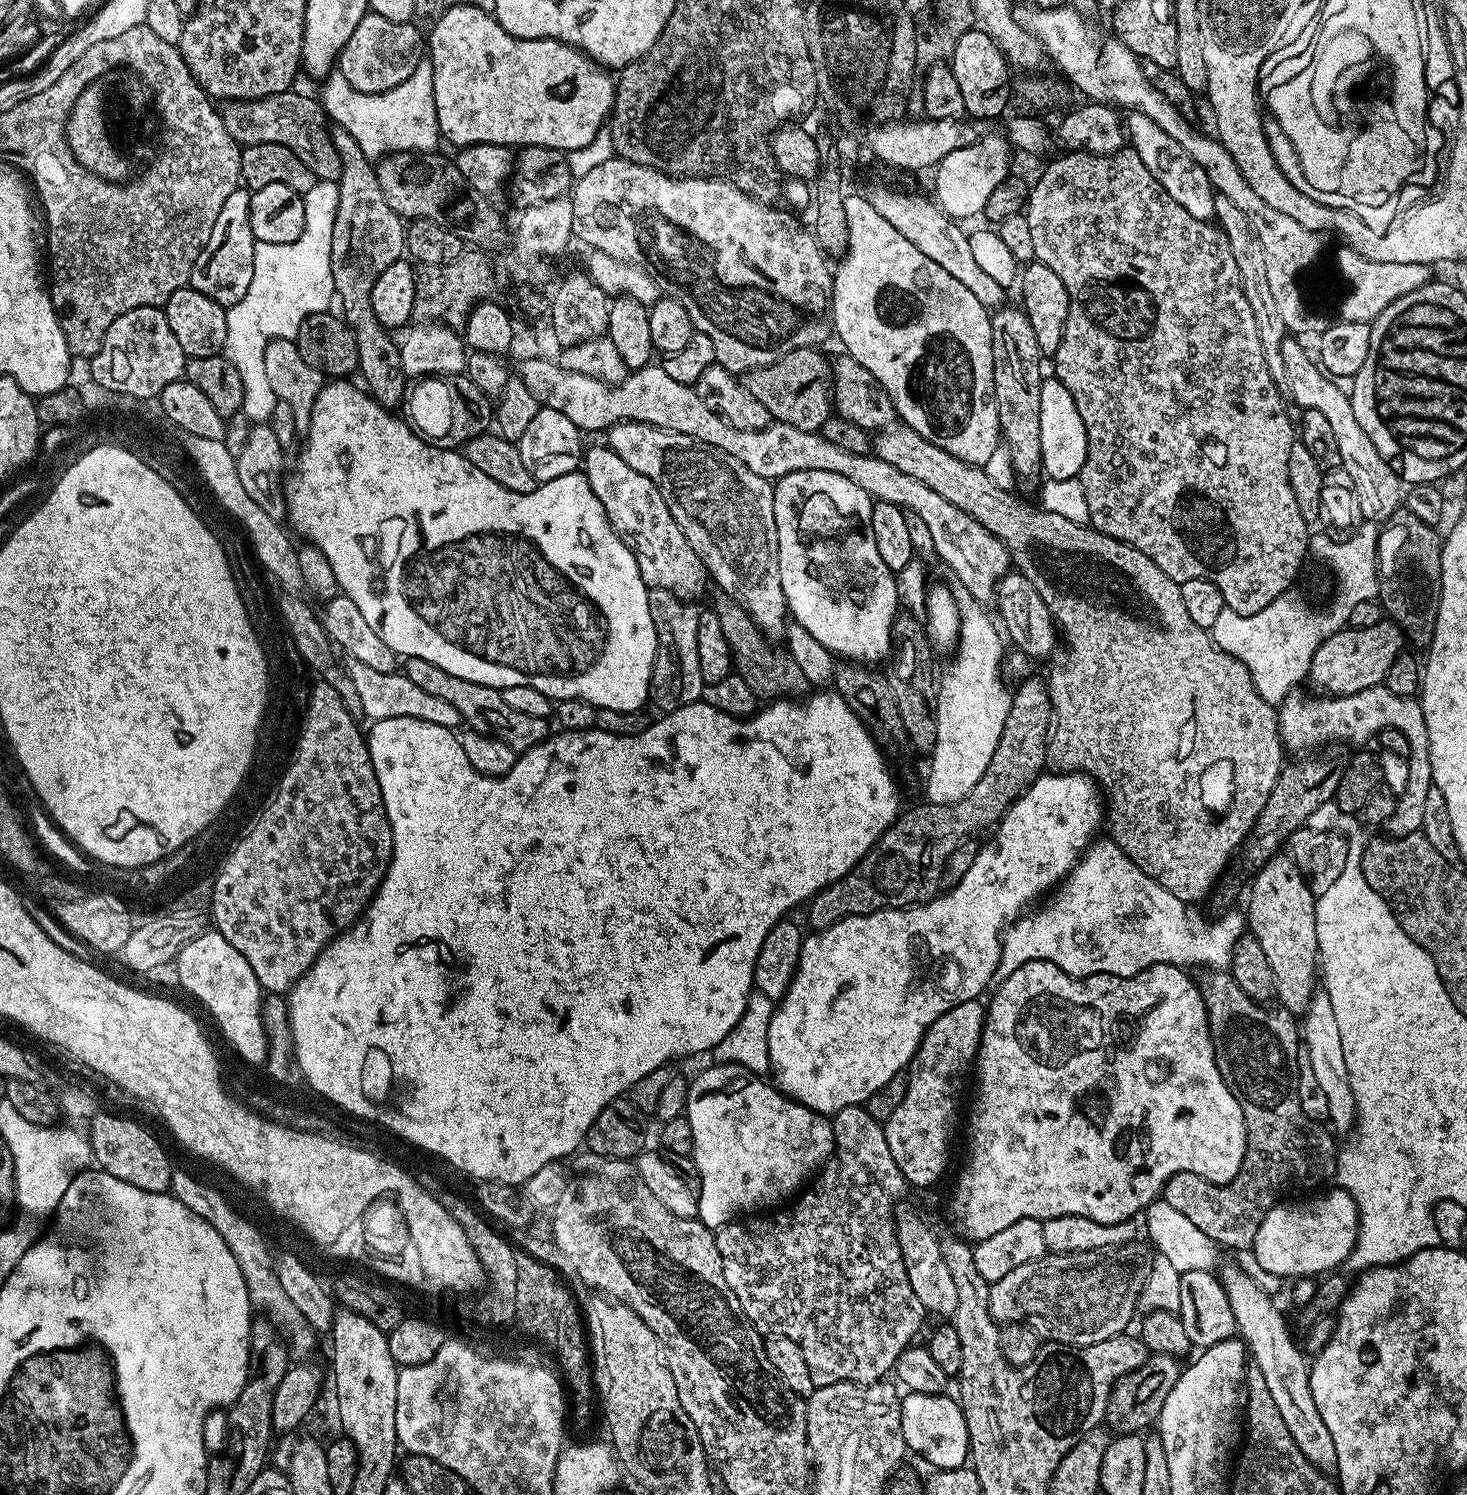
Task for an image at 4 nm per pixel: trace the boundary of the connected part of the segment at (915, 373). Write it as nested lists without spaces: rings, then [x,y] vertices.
[[[848,194],[845,195],[844,202],[846,225],[849,227],[848,251],[835,265],[832,278],[832,327],[835,335],[837,337],[840,335],[840,340],[844,343],[843,351],[858,362],[862,362],[862,366],[866,366],[866,370],[874,374],[874,378],[884,387],[886,394],[890,394],[892,405],[896,407],[897,417],[907,427],[922,434],[926,442],[934,442],[934,446],[942,446],[942,450],[954,454],[954,458],[962,458],[962,462],[967,464],[984,466],[990,454],[1002,442],[998,410],[994,402],[992,318],[989,309],[985,308],[982,302],[978,302],[978,298],[974,298],[974,294],[970,294],[970,290],[966,290],[966,286],[962,286],[962,282],[954,278],[954,274],[946,274],[946,270],[942,270],[942,266],[938,266],[934,258],[926,258],[926,254],[922,254],[922,250],[918,250],[914,242],[906,242],[906,238],[902,238],[902,234],[898,234],[898,230],[894,230],[894,226],[890,226],[890,222],[886,222],[886,218],[882,218],[882,214],[874,210],[874,206],[870,206],[867,195]]]

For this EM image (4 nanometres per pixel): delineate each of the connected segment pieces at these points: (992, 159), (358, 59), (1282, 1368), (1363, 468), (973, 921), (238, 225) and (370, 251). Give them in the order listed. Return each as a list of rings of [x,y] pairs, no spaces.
[[[985,134],[976,144],[947,154],[934,168],[936,174],[935,203],[957,222],[964,222],[967,216],[979,217],[986,206],[986,198],[1002,181],[1009,179],[1008,151],[1010,145],[1003,135]]]
[[[369,10],[354,26],[354,34],[346,42],[338,57],[338,75],[341,80],[350,82],[350,86],[366,94],[378,94],[406,82],[418,70],[420,61],[426,52],[426,40],[415,28],[415,23],[390,22],[378,13]]]
[[[1236,1264],[1222,1268],[1218,1275],[1226,1290],[1226,1298],[1230,1298],[1230,1310],[1234,1310],[1239,1339],[1243,1340],[1251,1363],[1262,1370],[1262,1378],[1266,1378],[1266,1386],[1282,1414],[1282,1422],[1286,1422],[1286,1430],[1290,1430],[1290,1438],[1294,1438],[1298,1450],[1306,1454],[1315,1468],[1325,1474],[1331,1473],[1336,1467],[1334,1438],[1330,1438],[1330,1430],[1326,1430],[1326,1422],[1322,1422],[1322,1414],[1318,1414],[1318,1406],[1314,1406],[1314,1394],[1310,1390],[1312,1370],[1309,1357],[1299,1343],[1292,1341],[1283,1314],[1272,1308],[1272,1300],[1264,1293],[1263,1286],[1254,1277],[1247,1276]]]
[[[1285,338],[1282,342],[1282,362],[1286,362],[1286,374],[1288,375],[1286,381],[1287,391],[1290,393],[1290,396],[1290,391],[1292,391],[1292,396],[1300,403],[1299,407],[1301,409],[1322,410],[1322,415],[1329,420],[1330,427],[1334,429],[1334,439],[1338,441],[1338,450],[1342,450],[1342,467],[1350,474],[1350,478],[1354,478],[1354,486],[1358,490],[1358,504],[1361,517],[1368,522],[1388,520],[1402,504],[1402,480],[1398,475],[1397,469],[1389,461],[1384,460],[1382,454],[1378,454],[1378,450],[1371,438],[1366,434],[1366,430],[1362,430],[1362,426],[1358,426],[1358,418],[1354,418],[1354,410],[1352,409],[1349,393],[1345,389],[1343,392],[1336,385],[1339,383],[1333,377],[1327,375],[1313,357],[1311,360],[1308,357],[1307,350],[1296,340],[1299,339]]]
[[[1049,771],[1047,774],[1037,776],[1024,789],[1024,793],[1004,812],[991,833],[991,835],[993,834],[992,840],[979,845],[974,858],[974,866],[970,866],[970,870],[966,870],[966,874],[957,884],[953,884],[947,889],[948,893],[945,891],[943,894],[937,894],[926,903],[913,904],[911,908],[886,907],[879,908],[876,912],[865,916],[844,916],[832,923],[829,928],[821,928],[805,935],[796,974],[786,994],[773,1007],[770,1018],[770,1034],[768,1035],[770,1062],[768,1066],[771,1079],[776,1087],[791,1100],[796,1100],[802,1106],[829,1118],[835,1116],[838,1110],[846,1110],[846,1106],[867,1105],[870,1094],[874,1094],[874,1090],[886,1086],[886,1082],[890,1082],[890,1078],[901,1075],[907,1069],[912,1062],[913,1054],[916,1053],[916,1048],[920,1045],[920,1040],[938,1017],[962,1002],[970,1002],[983,997],[983,992],[989,991],[992,975],[998,966],[1002,933],[1006,926],[1013,923],[1027,909],[1024,908],[1027,904],[1038,899],[1043,892],[1049,893],[1060,881],[1063,881],[1064,877],[1076,867],[1080,857],[1088,851],[1097,835],[1095,832],[1099,828],[1102,828],[1102,792],[1096,781],[1091,776],[1079,772]]]
[[[241,186],[230,194],[230,198],[226,198],[214,222],[214,230],[210,230],[210,242],[194,262],[191,287],[225,306],[242,302],[242,298],[246,298],[246,290],[250,290],[250,278],[254,278],[254,250],[257,243],[254,230],[250,230],[251,197],[252,192]]]
[[[336,128],[331,133],[332,145],[338,150],[340,162],[342,165],[342,175],[338,181],[340,193],[338,194],[338,206],[336,207],[336,217],[332,227],[332,249],[330,250],[330,262],[332,263],[332,286],[335,299],[340,300],[339,311],[342,313],[342,319],[345,324],[351,328],[356,336],[356,345],[358,346],[358,369],[359,375],[364,375],[362,381],[363,387],[369,396],[382,405],[383,408],[396,410],[396,407],[403,405],[406,400],[406,377],[402,370],[400,361],[400,345],[394,339],[393,333],[384,328],[382,322],[374,314],[374,302],[372,301],[372,291],[374,284],[378,282],[378,274],[386,270],[386,266],[391,266],[393,262],[401,259],[406,252],[406,224],[402,217],[390,210],[382,190],[378,186],[375,167],[370,163],[370,158],[362,154],[358,142],[350,138],[346,130]]]

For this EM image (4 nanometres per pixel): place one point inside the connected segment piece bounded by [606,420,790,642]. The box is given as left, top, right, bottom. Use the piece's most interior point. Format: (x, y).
(726, 511)

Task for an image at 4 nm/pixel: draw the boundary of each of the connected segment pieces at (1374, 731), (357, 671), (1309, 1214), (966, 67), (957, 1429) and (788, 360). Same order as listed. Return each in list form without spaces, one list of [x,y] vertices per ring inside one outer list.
[[[1384,685],[1367,687],[1358,694],[1329,696],[1317,695],[1318,698],[1304,698],[1298,692],[1288,695],[1279,705],[1280,739],[1287,751],[1294,754],[1306,754],[1315,751],[1334,740],[1350,742],[1364,746],[1368,740],[1373,740],[1384,731],[1393,730],[1402,735],[1410,743],[1408,765],[1410,766],[1410,782],[1406,782],[1406,790],[1396,797],[1394,814],[1386,818],[1382,828],[1387,835],[1394,838],[1405,837],[1406,834],[1419,832],[1423,829],[1423,815],[1434,791],[1433,767],[1430,766],[1429,731],[1426,728],[1424,707],[1417,697],[1402,696],[1391,693]]]
[[[345,659],[342,665],[354,682],[355,688],[358,689],[362,710],[369,721],[375,722],[386,718],[418,718],[422,722],[434,722],[438,726],[446,726],[453,730],[461,727],[462,721],[458,710],[450,702],[438,698],[435,694],[426,694],[426,690],[414,686],[414,682],[410,682],[410,678],[399,671],[373,670],[363,662],[349,659]]]
[[[1339,1186],[1333,1188],[1333,1192],[1324,1192],[1313,1200],[1296,1200],[1277,1208],[1272,1206],[1263,1213],[1250,1251],[1252,1256],[1256,1255],[1256,1264],[1262,1271],[1287,1278],[1316,1278],[1343,1265],[1356,1245],[1360,1212],[1349,1192]]]
[[[973,30],[959,37],[950,59],[950,67],[962,89],[964,111],[973,121],[990,122],[995,116],[1005,115],[1008,95],[1014,92],[1014,80],[1012,84],[1008,77],[1010,65],[987,31]]]
[[[908,1392],[900,1401],[902,1410],[902,1434],[909,1453],[917,1452],[932,1463],[933,1469],[963,1468],[970,1460],[970,1445],[966,1418],[959,1403],[948,1394],[935,1396],[921,1392]]]
[[[816,346],[795,348],[790,350],[790,354],[778,358],[778,362],[770,362],[743,377],[742,382],[746,386],[746,390],[750,390],[750,394],[754,394],[754,398],[758,398],[758,402],[762,402],[762,406],[766,406],[766,410],[770,410],[773,421],[789,424],[798,430],[820,432],[823,424],[833,415],[832,364],[820,351],[821,349]]]

